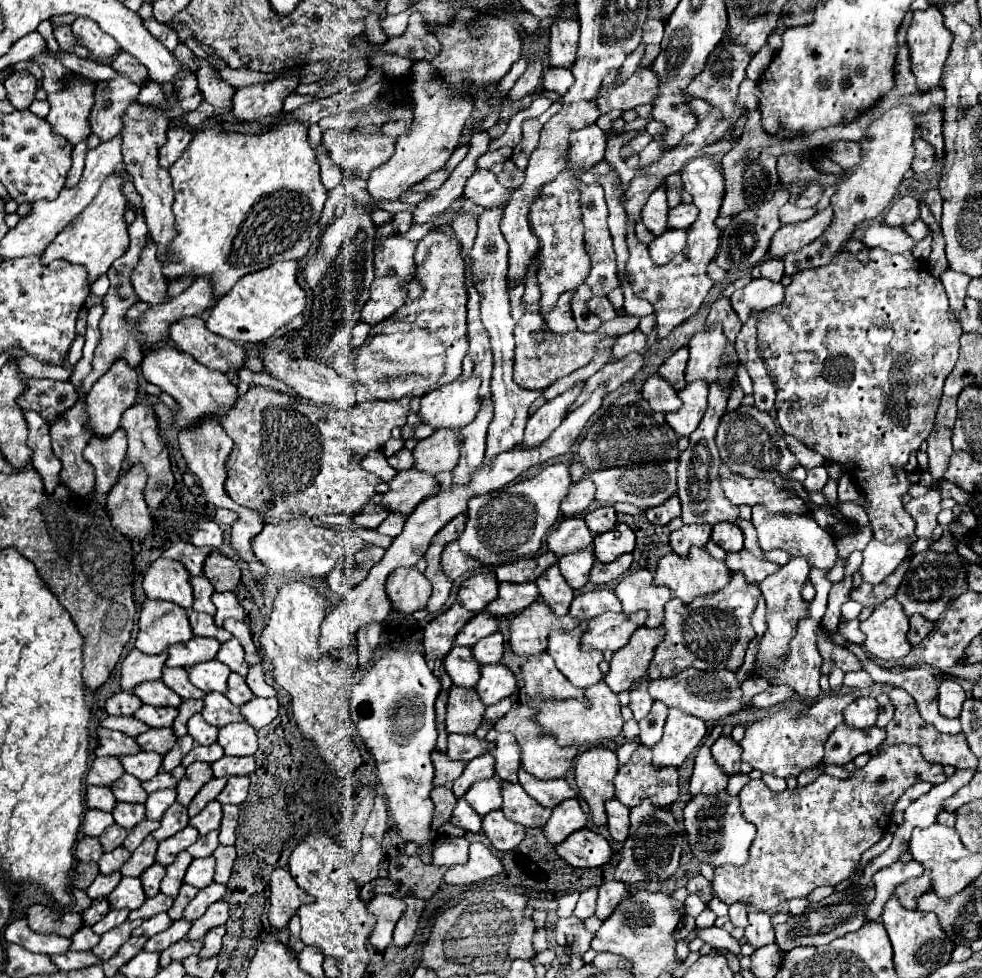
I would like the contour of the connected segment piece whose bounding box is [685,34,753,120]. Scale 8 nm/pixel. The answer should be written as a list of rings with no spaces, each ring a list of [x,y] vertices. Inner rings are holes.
[[[725,34],[721,44],[717,44],[717,50],[713,50],[711,58],[705,62],[705,70],[689,82],[685,94],[695,96],[695,98],[703,98],[705,102],[719,108],[721,114],[725,116],[725,120],[731,118],[735,112],[737,90],[739,90],[739,84],[745,80],[745,68],[751,62],[751,58],[753,58],[751,52],[745,52],[745,48],[741,48],[729,34]]]

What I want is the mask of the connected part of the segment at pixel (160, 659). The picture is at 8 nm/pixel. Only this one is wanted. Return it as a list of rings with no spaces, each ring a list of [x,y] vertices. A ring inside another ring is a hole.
[[[133,648],[121,666],[121,688],[129,692],[141,682],[161,680],[161,670],[165,666],[165,660],[167,660],[167,652],[147,656],[137,648]]]

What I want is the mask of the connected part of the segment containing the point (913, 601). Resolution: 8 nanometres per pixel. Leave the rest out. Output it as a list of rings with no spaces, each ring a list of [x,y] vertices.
[[[935,550],[919,552],[911,558],[911,566],[895,594],[897,602],[903,606],[903,612],[907,618],[913,614],[923,614],[929,620],[937,620],[941,612],[945,610],[947,602],[957,596],[965,586],[965,568],[961,566],[961,560],[957,554],[939,554]]]

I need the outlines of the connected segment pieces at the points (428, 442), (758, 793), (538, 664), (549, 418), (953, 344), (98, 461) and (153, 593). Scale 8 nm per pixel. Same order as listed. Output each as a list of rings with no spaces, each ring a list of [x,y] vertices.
[[[445,428],[445,430],[435,430],[433,436],[421,440],[415,450],[413,450],[413,460],[415,468],[439,474],[443,470],[453,470],[457,460],[459,460],[459,430],[455,428]]]
[[[906,743],[881,748],[877,756],[871,756],[871,760],[863,768],[857,768],[845,780],[821,774],[815,782],[807,786],[797,786],[793,792],[783,790],[779,793],[765,790],[763,780],[751,780],[739,792],[741,808],[745,808],[745,818],[757,828],[757,836],[749,848],[749,860],[741,868],[727,864],[725,868],[715,868],[713,892],[725,904],[741,900],[745,904],[755,906],[757,910],[773,912],[785,900],[805,898],[811,890],[819,886],[835,886],[843,880],[849,880],[857,872],[861,854],[873,844],[877,844],[883,832],[887,830],[893,812],[893,802],[917,782],[941,784],[945,780],[947,778],[943,774],[941,764],[927,762],[917,746]]]
[[[547,652],[529,656],[521,664],[521,678],[523,678],[523,690],[529,696],[539,696],[539,698],[579,698],[583,700],[583,690],[573,686],[555,666],[551,656]]]
[[[577,382],[573,388],[569,388],[567,392],[555,396],[553,400],[549,400],[547,404],[543,404],[527,422],[525,428],[525,444],[529,448],[541,444],[543,440],[547,440],[551,436],[551,432],[561,424],[561,420],[567,414],[567,408],[577,400],[577,396],[581,394],[585,382]]]
[[[873,248],[873,250],[869,250],[869,262],[859,262],[853,252],[843,250],[827,266],[801,270],[795,276],[791,276],[791,284],[785,288],[783,306],[773,306],[773,308],[765,310],[759,318],[757,330],[759,330],[757,346],[759,346],[761,358],[765,360],[767,370],[771,372],[771,378],[777,388],[775,406],[777,406],[777,420],[779,420],[779,426],[783,428],[783,432],[795,436],[799,442],[803,442],[811,450],[819,452],[821,456],[825,456],[825,460],[833,460],[833,462],[845,464],[847,468],[853,468],[853,472],[857,474],[855,478],[861,476],[855,482],[867,500],[867,516],[869,516],[869,522],[873,526],[877,540],[893,544],[901,538],[911,538],[915,542],[917,540],[915,522],[903,508],[903,496],[907,494],[907,490],[911,486],[905,464],[907,464],[909,454],[913,450],[919,450],[921,442],[933,430],[935,414],[937,414],[941,392],[943,392],[943,382],[951,374],[951,370],[957,362],[959,336],[963,334],[961,326],[955,320],[951,320],[951,316],[949,316],[949,302],[947,302],[947,294],[945,294],[941,280],[933,278],[929,274],[929,270],[925,270],[925,262],[915,258],[911,252],[891,254],[881,248]]]
[[[121,428],[113,432],[111,436],[93,436],[83,452],[85,460],[89,460],[95,466],[95,492],[99,496],[105,496],[111,486],[117,482],[123,460],[127,452],[127,440],[125,432]]]
[[[157,558],[147,574],[143,576],[143,590],[149,600],[167,600],[173,604],[179,604],[181,608],[191,608],[193,606],[193,588],[189,584],[189,572],[183,568],[181,562],[177,560],[167,560],[167,558]]]

